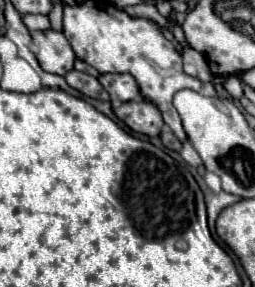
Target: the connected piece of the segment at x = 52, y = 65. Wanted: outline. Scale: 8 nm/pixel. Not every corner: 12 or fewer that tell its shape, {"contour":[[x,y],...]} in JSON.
{"contour":[[34,31],[34,55],[46,73],[64,77],[76,55],[62,33]]}

